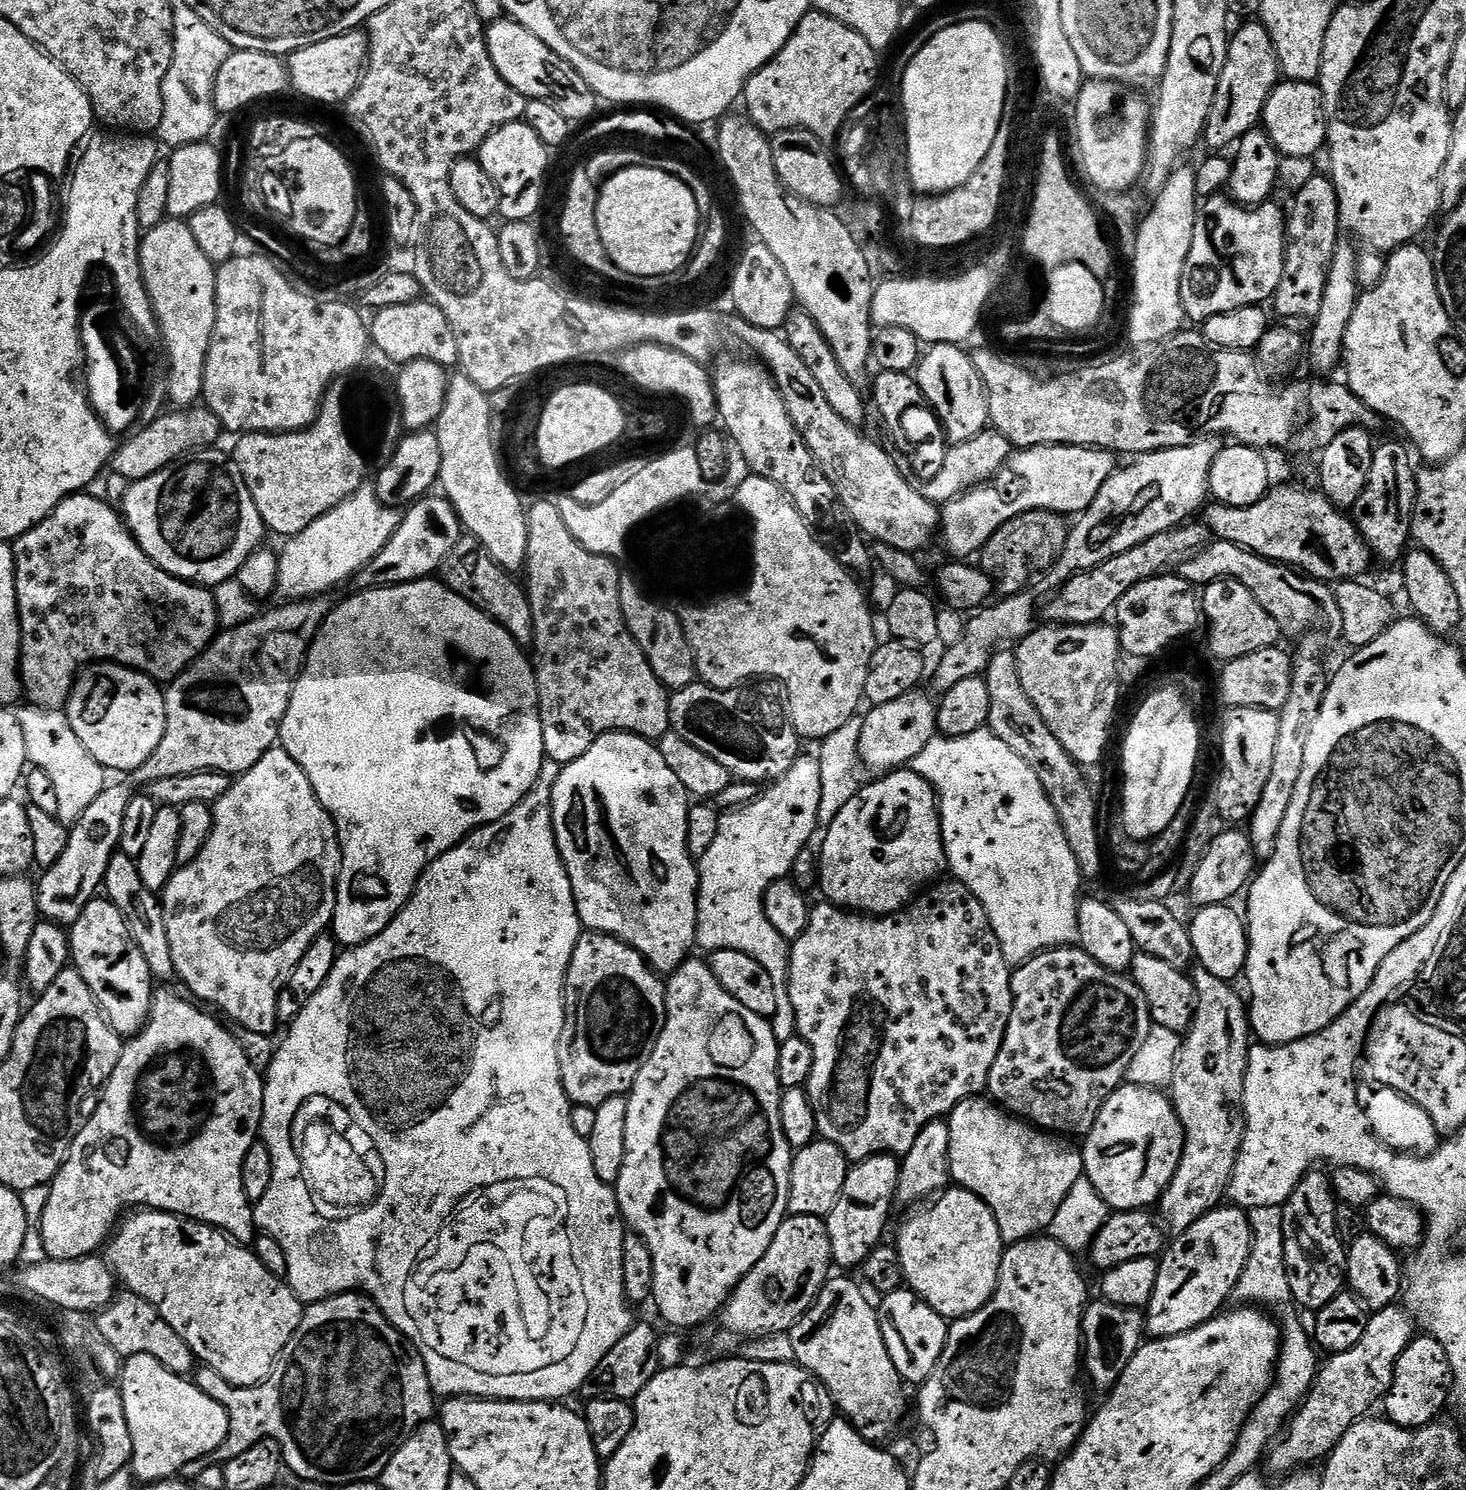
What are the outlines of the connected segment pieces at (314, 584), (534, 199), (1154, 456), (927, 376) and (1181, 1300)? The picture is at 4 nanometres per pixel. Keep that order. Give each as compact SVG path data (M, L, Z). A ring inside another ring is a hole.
M365 486L359 488L353 496L343 500L334 510L322 514L322 518L312 523L306 530L298 535L291 537L285 544L284 550L279 553L279 582L277 584L277 595L284 600L312 599L313 596L325 595L330 589L344 584L371 562L390 542L390 538L398 530L402 516L395 508L380 501L375 487Z
M523 122L507 124L490 134L481 146L478 159L482 170L490 174L494 186L500 191L499 215L505 221L526 220L531 221L532 215L540 208L544 200L544 183L548 180L548 156L550 150L530 130L530 126Z
M1209 438L1199 440L1190 446L1178 446L1167 448L1161 452L1145 452L1137 455L1136 460L1129 468L1121 467L1109 480L1098 490L1094 502L1079 513L1080 520L1068 529L1068 541L1064 552L1056 560L1050 569L1053 585L1059 586L1067 582L1072 576L1080 572L1089 572L1094 566L1154 538L1154 534L1162 534L1171 528L1181 527L1185 522L1191 521L1192 516L1205 507L1210 493L1208 483L1210 482L1210 470L1214 466L1214 460L1218 458L1222 444L1219 439Z
M954 344L931 345L921 355L914 375L920 395L929 408L935 412L944 427L944 433L952 444L961 444L974 438L989 427L988 395L982 378L974 366L972 356L964 353L963 347Z
M1221 1206L1198 1218L1175 1239L1159 1257L1158 1282L1154 1282L1154 1294L1146 1309L1146 1332L1153 1340L1186 1334L1221 1315L1250 1258L1252 1230L1245 1209Z

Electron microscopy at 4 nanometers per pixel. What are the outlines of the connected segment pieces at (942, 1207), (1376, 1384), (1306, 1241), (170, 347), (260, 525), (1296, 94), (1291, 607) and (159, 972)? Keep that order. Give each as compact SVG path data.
M952 1186L928 1206L925 1212L910 1217L900 1232L898 1251L904 1279L907 1287L923 1298L939 1316L955 1322L971 1312L977 1312L994 1294L1006 1245L990 1206L986 1206L986 1202L973 1192Z
M1393 1306L1383 1308L1381 1312L1372 1312L1366 1326L1366 1334L1362 1334L1362 1342L1358 1342L1358 1346L1354 1346L1354 1350L1346 1350L1337 1356L1329 1355L1325 1359L1328 1361L1325 1362L1324 1360L1319 1365L1312 1387L1308 1389L1307 1396L1300 1401L1300 1407L1296 1409L1287 1425L1286 1435L1267 1453L1266 1464L1268 1460L1269 1470L1280 1472L1279 1474L1291 1474L1301 1466L1312 1466L1315 1460L1321 1459L1320 1461L1323 1461L1331 1456L1340 1439L1346 1434L1346 1430L1350 1426L1354 1426L1359 1420L1365 1419L1371 1413L1368 1411L1375 1404L1377 1407L1388 1395L1396 1369L1395 1362L1402 1354L1402 1350L1406 1350L1406 1346L1414 1339L1417 1332L1416 1321L1408 1315L1403 1307Z
M1324 1170L1307 1172L1298 1182L1298 1186L1290 1194L1287 1204L1283 1205L1284 1217L1282 1218L1282 1235L1285 1239L1284 1264L1286 1278L1289 1279L1290 1294L1301 1309L1303 1309L1302 1307L1309 1308L1309 1313L1312 1314L1322 1310L1322 1306L1333 1302L1337 1295L1345 1291L1348 1271L1346 1244L1336 1235L1335 1208L1338 1201L1332 1192L1329 1173L1320 1171Z
M169 218L143 233L140 241L140 269L144 275L144 285L152 299L154 317L156 316L157 322L160 323L160 332L164 335L164 348L172 359L172 373L168 376L168 392L176 403L173 405L195 405L204 391L204 367L216 325L214 263L198 246L198 240L191 233L190 224L180 218Z
M216 446L201 448L199 452L181 456L170 466L158 470L158 474L150 474L150 478L131 481L122 507L129 532L159 568L179 580L213 590L222 582L236 577L242 570L242 562L246 562L250 554L260 551L266 537L262 514L258 514L258 506L254 506L250 490L246 490L242 470L238 470L227 451L220 450Z
M1289 80L1277 84L1264 107L1262 127L1281 157L1315 157L1328 139L1328 114L1324 106L1324 91L1319 83L1306 80Z
M1213 539L1202 551L1180 561L1178 575L1193 586L1213 584L1219 580L1240 580L1242 586L1246 586L1246 590L1258 598L1262 610L1266 610L1266 614L1278 622L1285 637L1300 638L1316 630L1312 628L1336 630L1340 626L1336 593L1327 583L1311 579L1287 564L1278 564L1275 560L1254 554L1234 542Z
M117 851L116 855L110 858L110 866L106 866L102 888L106 899L118 906L118 914L122 914L130 930L130 938L134 938L134 946L142 950L142 958L146 958L146 966L150 966L153 981L175 981L177 975L174 970L174 957L170 951L170 937L166 934L164 906L161 897L150 891L146 882L142 882L142 874L138 874L135 859L127 856L125 852Z

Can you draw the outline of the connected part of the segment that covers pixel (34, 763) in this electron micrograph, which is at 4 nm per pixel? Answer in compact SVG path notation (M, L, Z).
M27 707L19 709L18 715L22 738L26 738L28 764L32 768L46 770L46 775L53 780L54 794L58 797L56 819L61 824L71 826L78 822L78 818L82 818L82 813L94 803L94 798L102 794L102 790L109 783L109 773L98 762L98 758L94 758L94 754L90 754L90 750L82 746L82 738L74 734L74 726L70 726L67 711Z

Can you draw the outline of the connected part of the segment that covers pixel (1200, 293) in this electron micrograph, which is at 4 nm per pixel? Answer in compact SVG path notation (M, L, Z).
M1217 194L1215 196L1209 196L1199 205L1198 211L1196 213L1196 225L1194 226L1194 242L1190 242L1190 254L1186 258L1186 266L1182 270L1182 306L1184 307L1184 315L1189 321L1197 320L1197 322L1203 322L1214 318L1214 314L1226 314L1230 310L1242 310L1246 306L1260 306L1265 302L1263 300L1271 301L1276 295L1278 290L1278 282L1282 282L1282 270L1284 269L1284 230L1286 227L1286 212L1285 209L1280 209L1276 202L1269 202L1266 204L1258 204L1255 206L1241 206L1233 202L1227 195Z

